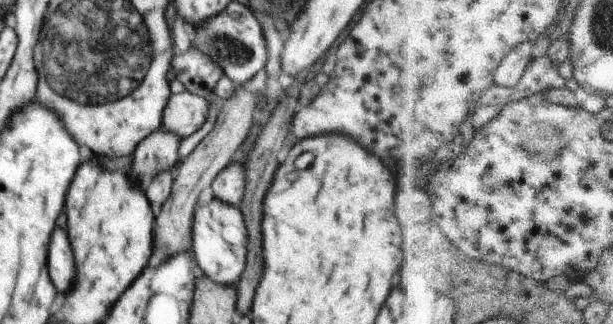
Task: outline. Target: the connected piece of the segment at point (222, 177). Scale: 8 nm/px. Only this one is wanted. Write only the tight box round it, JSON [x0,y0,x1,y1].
[211,156,245,206]

